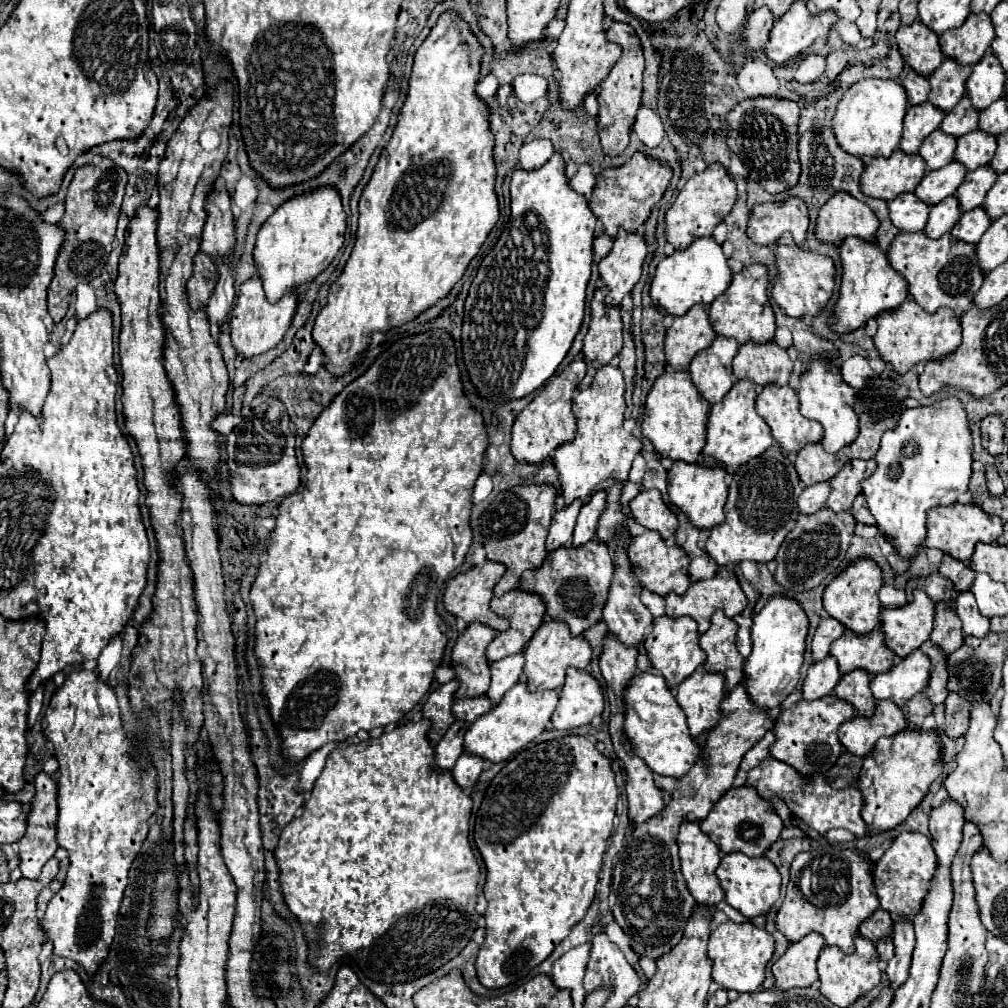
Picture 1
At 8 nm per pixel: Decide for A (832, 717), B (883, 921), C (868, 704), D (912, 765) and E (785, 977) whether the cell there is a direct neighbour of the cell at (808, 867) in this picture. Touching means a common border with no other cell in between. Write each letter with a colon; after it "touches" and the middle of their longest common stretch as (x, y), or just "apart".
A: apart
B: touches (864, 920)
C: apart
D: apart
E: touches (807, 934)

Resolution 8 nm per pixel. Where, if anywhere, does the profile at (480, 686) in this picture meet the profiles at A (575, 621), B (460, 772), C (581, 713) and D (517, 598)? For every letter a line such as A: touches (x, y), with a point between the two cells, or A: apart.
A: apart
B: apart
C: apart
D: touches (486, 649)

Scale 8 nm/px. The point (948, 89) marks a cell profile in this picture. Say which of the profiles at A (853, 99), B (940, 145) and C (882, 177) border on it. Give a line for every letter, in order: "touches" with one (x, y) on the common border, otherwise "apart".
A: apart
B: apart
C: apart

